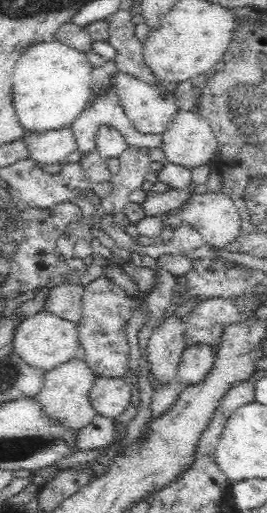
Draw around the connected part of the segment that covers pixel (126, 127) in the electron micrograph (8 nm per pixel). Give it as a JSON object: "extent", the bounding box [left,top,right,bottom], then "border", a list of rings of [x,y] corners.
{"extent":[70,78,162,155],"border":[[[115,78],[110,80],[110,88],[86,105],[70,125],[77,140],[78,152],[85,155],[97,148],[95,138],[98,127],[102,125],[110,125],[120,131],[130,148],[161,148],[162,135],[142,134],[128,120],[120,106]]]}

